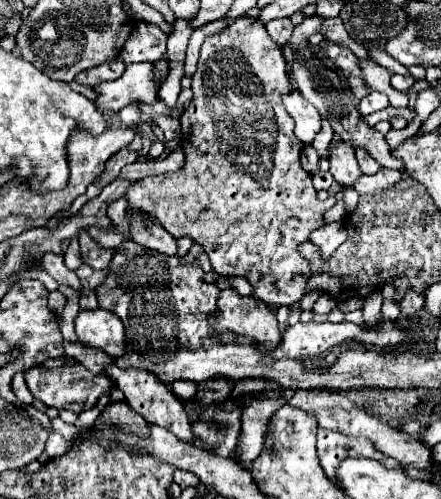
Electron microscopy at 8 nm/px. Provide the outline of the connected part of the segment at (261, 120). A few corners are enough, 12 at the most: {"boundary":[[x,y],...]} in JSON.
{"boundary":[[203,42],[185,168],[127,190],[273,306],[331,204],[299,164],[285,58]]}

